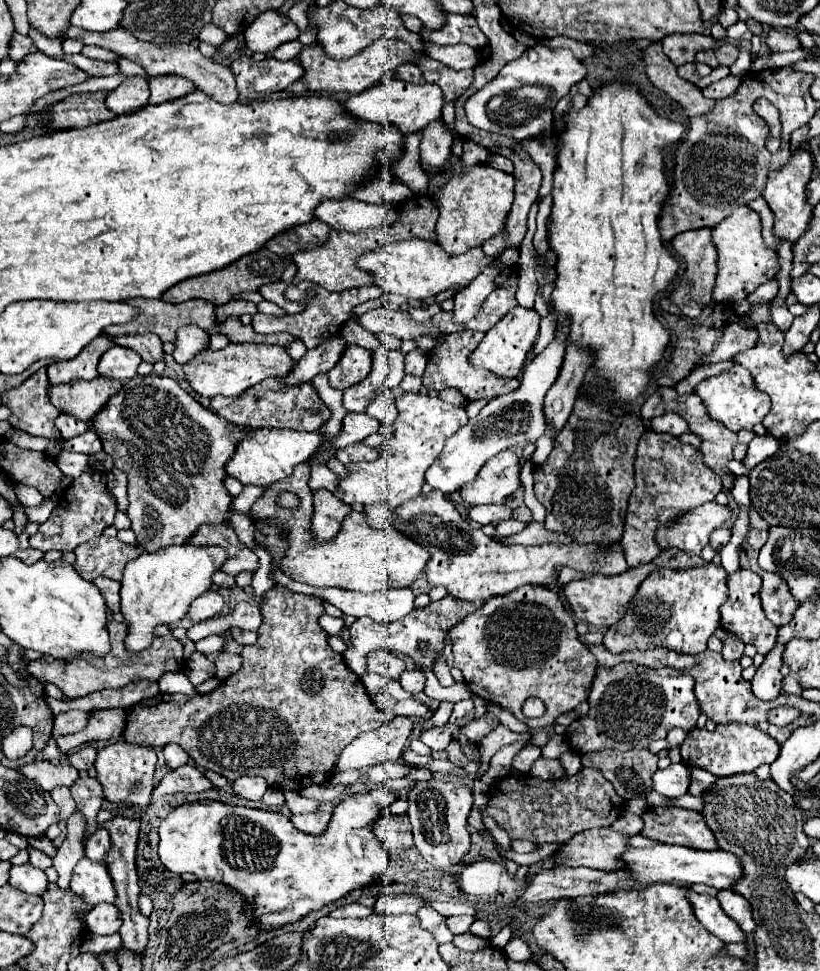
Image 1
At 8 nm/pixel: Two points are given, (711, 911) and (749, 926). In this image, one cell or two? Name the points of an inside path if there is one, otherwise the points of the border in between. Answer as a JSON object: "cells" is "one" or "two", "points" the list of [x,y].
{"cells":"two","points":[[716,896],[723,912],[737,922],[741,930],[746,934]]}

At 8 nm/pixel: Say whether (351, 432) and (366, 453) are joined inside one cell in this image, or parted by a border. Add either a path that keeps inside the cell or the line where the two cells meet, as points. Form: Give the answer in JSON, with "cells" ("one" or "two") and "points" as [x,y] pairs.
{"cells":"two","points":[[333,452],[336,452],[340,449],[345,449],[345,446],[348,445],[357,445],[359,442],[363,441]]}

